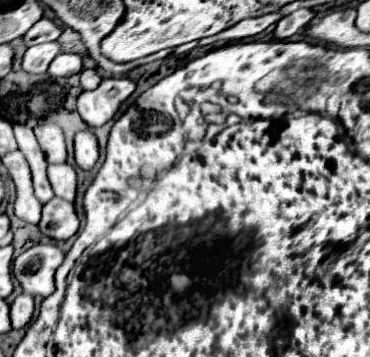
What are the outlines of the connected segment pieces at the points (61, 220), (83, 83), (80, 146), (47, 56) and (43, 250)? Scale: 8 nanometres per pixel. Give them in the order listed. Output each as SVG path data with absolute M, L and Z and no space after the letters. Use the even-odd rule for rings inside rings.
M50 199L42 207L42 219L38 223L38 229L44 237L50 239L70 239L80 227L78 215L74 211L74 205L64 199Z
M84 69L80 73L80 87L82 89L96 89L100 85L100 81L102 81L102 77L96 69Z
M82 131L74 139L74 159L82 171L90 171L98 161L98 139L92 131Z
M40 43L34 45L26 51L24 61L22 61L22 69L28 73L46 73L48 65L52 63L52 59L60 53L60 43Z
M34 245L14 259L12 275L22 285L24 293L48 297L54 291L54 271L60 267L62 259L64 253L56 245Z

